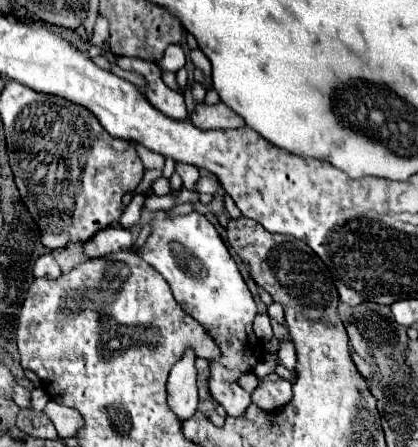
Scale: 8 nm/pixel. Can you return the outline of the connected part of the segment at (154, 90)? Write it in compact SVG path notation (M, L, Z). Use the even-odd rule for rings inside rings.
M115 56L115 64L127 72L135 72L145 78L145 96L147 100L165 116L175 118L175 120L185 120L187 118L187 108L183 102L183 96L161 80L161 70L153 62L145 62L141 58L119 58Z

